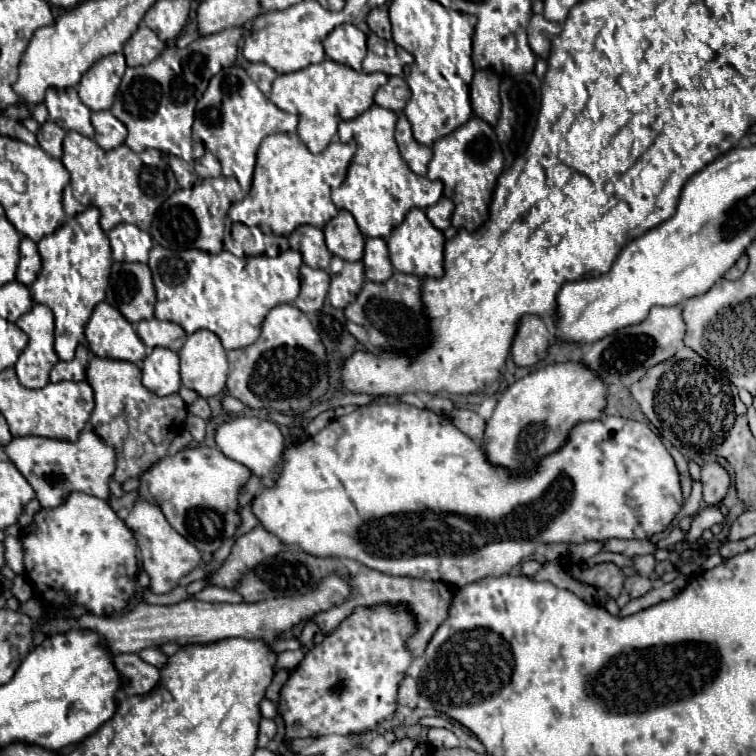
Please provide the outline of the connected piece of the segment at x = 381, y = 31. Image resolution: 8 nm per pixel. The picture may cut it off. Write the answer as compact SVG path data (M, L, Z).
M387 5L383 7L375 7L369 15L367 15L367 25L371 29L371 33L375 33L377 37L391 40L391 25L389 25L389 15L387 15Z

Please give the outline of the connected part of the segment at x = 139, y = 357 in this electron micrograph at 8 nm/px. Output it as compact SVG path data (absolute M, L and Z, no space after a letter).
M99 303L85 327L89 349L103 359L119 359L141 363L145 359L145 345L137 337L133 325L111 305Z

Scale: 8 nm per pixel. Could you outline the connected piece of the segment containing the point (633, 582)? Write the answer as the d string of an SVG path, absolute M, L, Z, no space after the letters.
M629 575L627 579L625 579L625 591L631 595L631 597L641 597L641 595L645 595L647 591L651 591L653 589L653 583L651 583L651 579L647 579L647 577L641 577L641 575Z

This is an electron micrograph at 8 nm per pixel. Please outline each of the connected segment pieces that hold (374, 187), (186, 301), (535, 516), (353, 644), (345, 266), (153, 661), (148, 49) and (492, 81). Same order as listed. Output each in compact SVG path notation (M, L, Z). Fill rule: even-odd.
M379 105L369 107L363 115L351 121L339 123L339 139L343 143L355 141L357 151L345 183L333 191L333 203L337 209L345 209L355 217L365 237L389 237L391 229L403 223L409 209L431 207L443 195L441 181L429 181L407 167L395 143L395 123L397 113Z
M153 245L149 269L157 289L155 317L181 325L189 335L199 329L213 331L227 351L241 349L257 341L265 315L299 295L301 257L295 251L285 251L275 259L245 257L237 259L229 251L217 255L199 249L171 251Z
M407 403L365 405L365 407L355 409L349 415L333 419L317 435L305 433L303 439L295 439L291 445L283 449L281 467L283 469L275 485L263 487L255 495L255 499L251 501L251 511L259 519L259 525L263 525L263 529L273 533L283 545L287 547L295 545L313 557L347 557L347 559L359 561L361 565L369 569L381 571L385 575L407 575L407 577L419 577L419 579L431 579L431 581L447 581L455 587L465 587L485 577L507 575L517 563L529 559L533 551L537 549L537 545L541 543L561 543L561 541L581 543L589 539L607 541L611 537L649 539L655 533L663 531L683 505L679 473L677 473L673 457L669 455L661 439L647 425L639 421L623 419L623 417L601 417L597 421L575 425L575 429L571 431L567 439L567 445L563 445L563 449L559 449L557 453L547 455L531 477L511 477L505 469L491 465L485 459L483 447L477 445L473 439L469 439L465 433L461 433L443 415L437 415L429 409L417 409Z
M379 603L379 605L373 605L373 607L355 607L353 613L343 619L339 623L337 629L333 629L331 633L325 635L325 639L317 645L313 645L313 649L309 649L303 657L303 661L291 671L287 683L283 685L281 693L279 693L279 703L277 703L277 709L285 721L285 739L291 741L291 739L307 739L307 737L319 737L319 735L353 735L353 733L361 733L361 731L369 731L369 729L375 729L379 727L385 719L393 717L395 711L397 711L397 691L399 691L399 685L405 677L405 671L411 667L413 663L413 657L411 657L411 651L407 649L407 639L411 639L415 633L417 633L417 626L411 611L407 609L407 605L403 603Z
M333 257L329 275L331 275L331 287L329 287L327 299L331 305L341 309L347 307L351 301L355 301L359 289L365 283L361 261L349 263L349 261L343 261L341 257Z
M157 647L143 649L143 651L139 653L139 657L141 657L145 663L149 663L149 665L155 665L155 667L157 667L157 665L161 667L161 665L167 661L167 657L165 657L163 653L159 653L159 651L157 651Z
M141 23L139 29L125 43L123 55L129 67L139 67L139 65L149 65L163 49L165 43L155 35L155 31L147 29L147 25Z
M493 69L475 73L471 81L471 105L477 117L495 125L499 117L499 75Z

